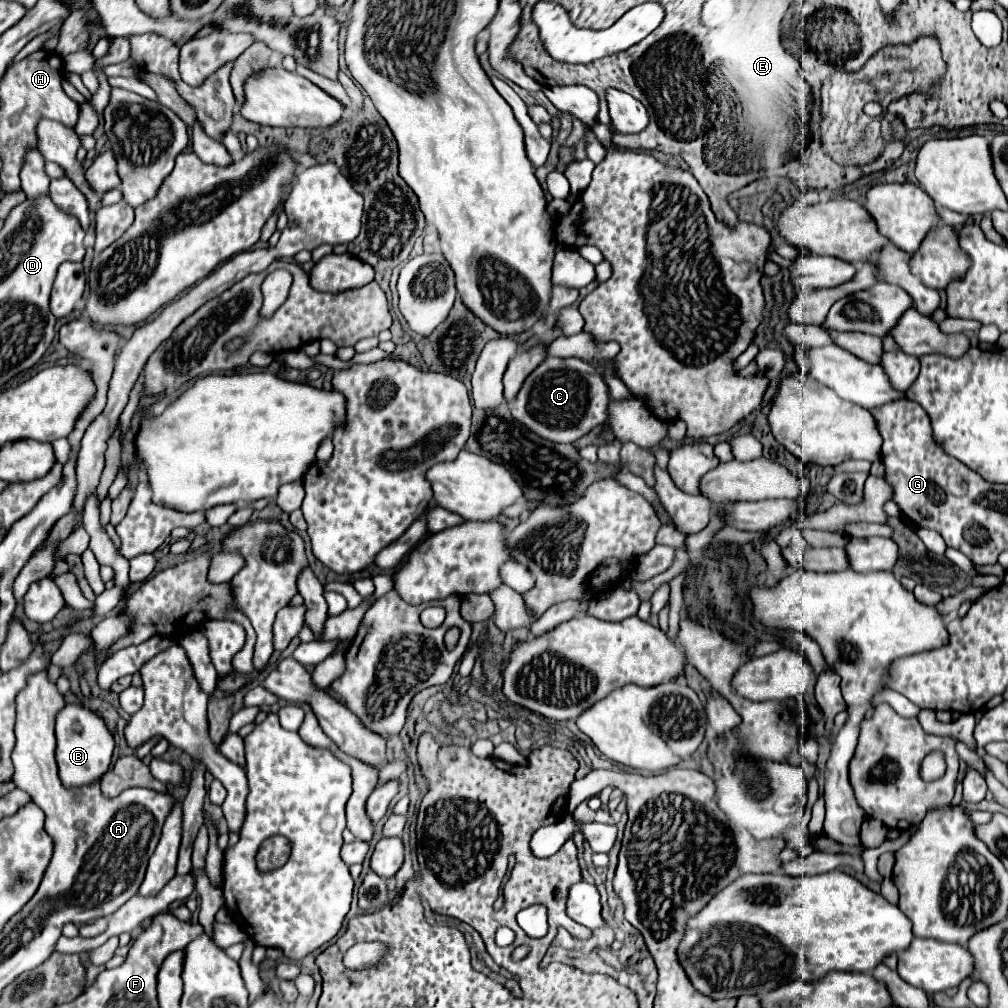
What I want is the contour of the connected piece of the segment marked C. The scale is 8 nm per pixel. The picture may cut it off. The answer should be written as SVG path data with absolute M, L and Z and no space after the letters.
M566 360L566 368L536 368L512 404L512 418L550 442L574 442L606 422L608 386L598 370L582 360Z

